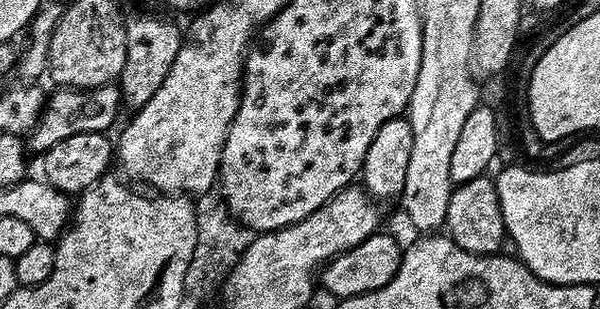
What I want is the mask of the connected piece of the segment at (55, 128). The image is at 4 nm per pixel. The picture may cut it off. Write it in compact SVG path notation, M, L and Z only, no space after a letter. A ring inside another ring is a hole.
M116 82L108 83L102 87L92 87L86 91L79 91L76 87L63 87L54 90L54 95L50 94L45 100L45 108L41 110L41 115L33 125L33 130L27 136L27 147L30 152L37 151L43 153L51 149L51 145L59 145L59 141L67 141L67 137L75 137L75 133L105 133L109 126L117 119L117 114L123 111L121 101L121 89Z

